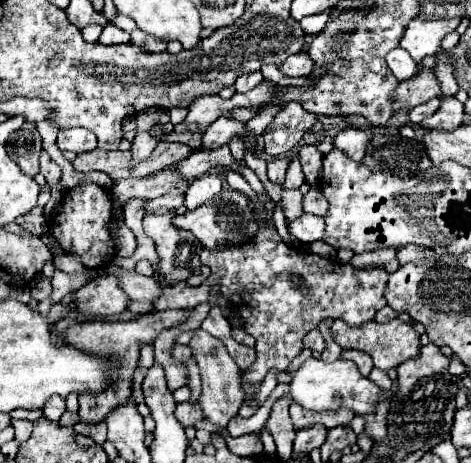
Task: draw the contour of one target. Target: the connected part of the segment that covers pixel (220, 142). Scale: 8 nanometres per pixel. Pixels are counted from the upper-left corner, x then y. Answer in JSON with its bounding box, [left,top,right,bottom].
[202,116,250,150]

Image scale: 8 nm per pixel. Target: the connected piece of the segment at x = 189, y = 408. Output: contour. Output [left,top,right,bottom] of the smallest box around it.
[176,402,202,428]

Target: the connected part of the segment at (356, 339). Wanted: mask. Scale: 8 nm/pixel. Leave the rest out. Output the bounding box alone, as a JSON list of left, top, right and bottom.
[332,320,420,370]

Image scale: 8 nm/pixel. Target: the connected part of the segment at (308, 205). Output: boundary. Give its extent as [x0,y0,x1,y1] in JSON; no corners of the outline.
[304,186,328,216]

